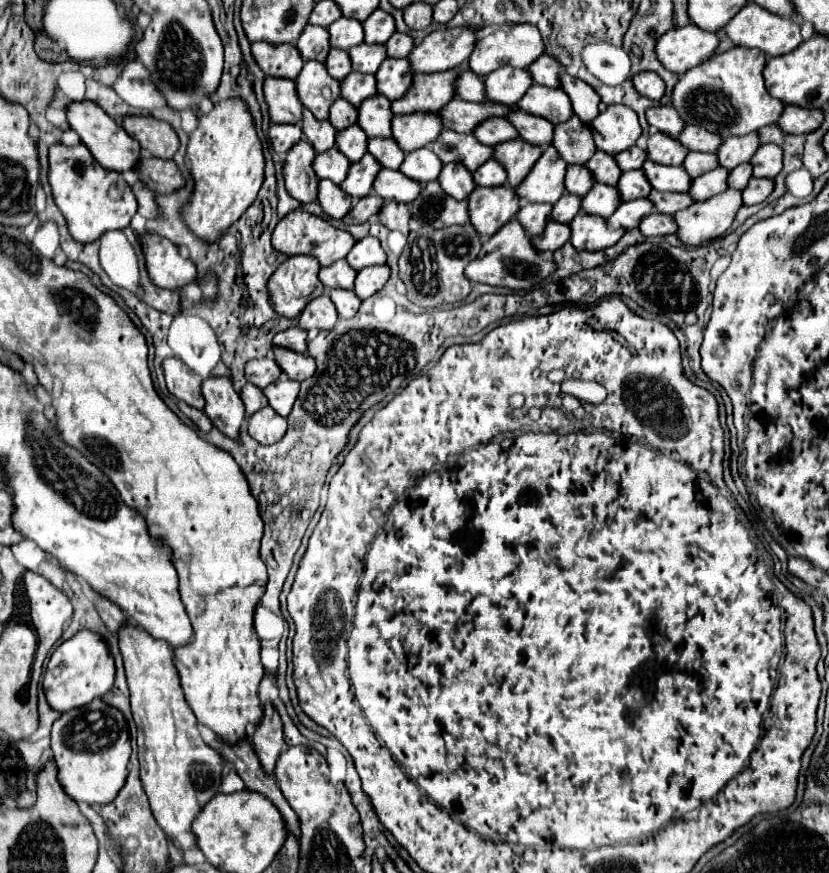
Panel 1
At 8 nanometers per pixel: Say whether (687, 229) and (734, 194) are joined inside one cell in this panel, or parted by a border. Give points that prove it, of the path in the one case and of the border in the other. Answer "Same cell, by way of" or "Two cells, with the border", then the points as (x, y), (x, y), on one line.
Same cell, by way of (710, 216)

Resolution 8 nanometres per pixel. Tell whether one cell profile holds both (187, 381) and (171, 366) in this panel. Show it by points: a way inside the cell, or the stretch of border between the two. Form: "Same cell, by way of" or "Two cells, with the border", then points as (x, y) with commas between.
Same cell, by way of (178, 376)

